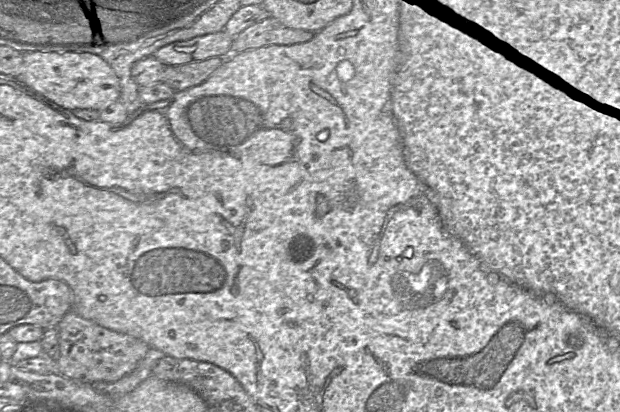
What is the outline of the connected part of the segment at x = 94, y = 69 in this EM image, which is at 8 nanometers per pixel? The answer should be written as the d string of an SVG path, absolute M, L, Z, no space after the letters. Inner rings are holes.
M29 52L22 54L22 69L16 79L27 86L34 93L53 102L61 108L68 110L96 109L99 111L108 107L119 99L119 79L110 65L98 55L74 52Z

